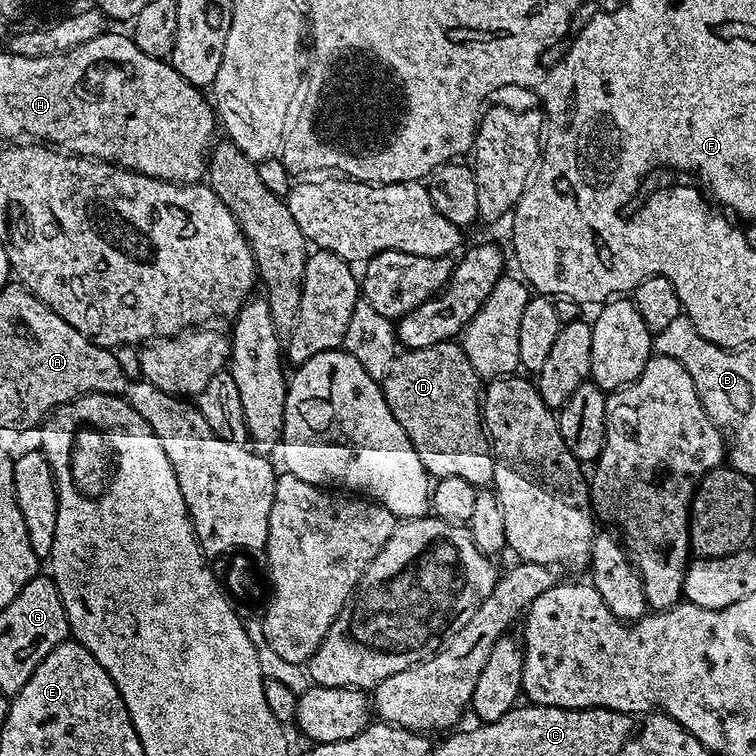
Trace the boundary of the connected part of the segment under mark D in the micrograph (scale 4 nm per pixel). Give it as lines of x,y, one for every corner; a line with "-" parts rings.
459,343
401,351
384,376
382,387
390,414
398,418
398,426
410,438
429,477
466,478
477,486
493,483
496,457
484,431
482,377
470,366
470,358

